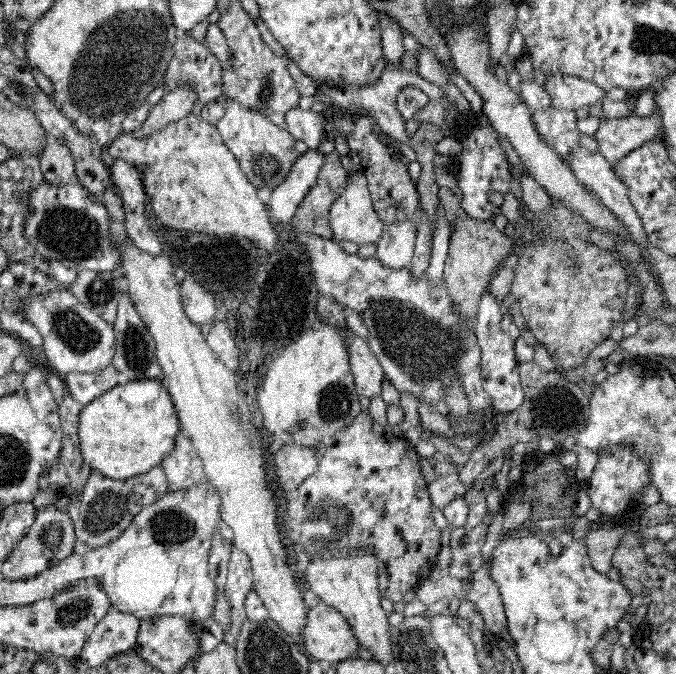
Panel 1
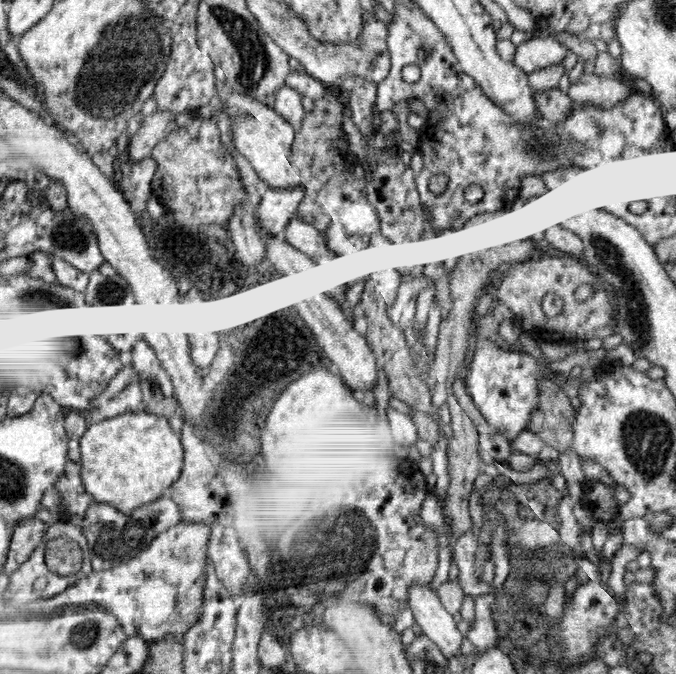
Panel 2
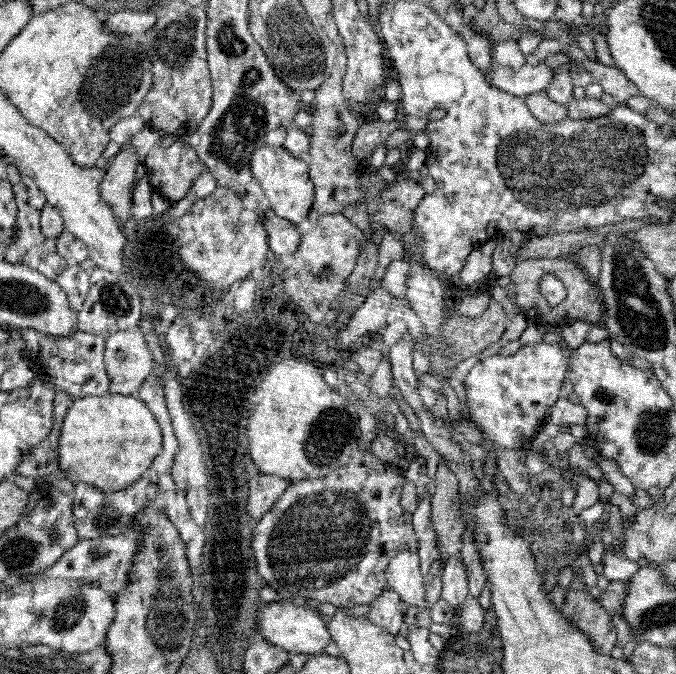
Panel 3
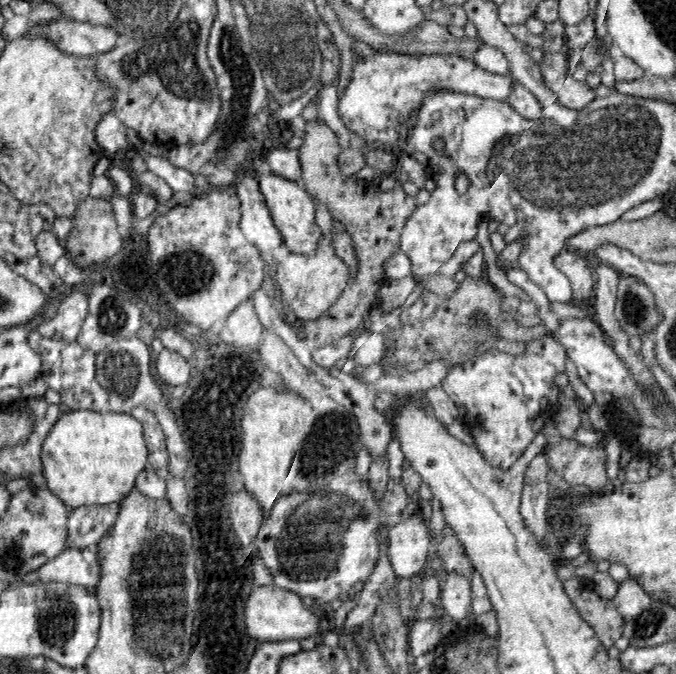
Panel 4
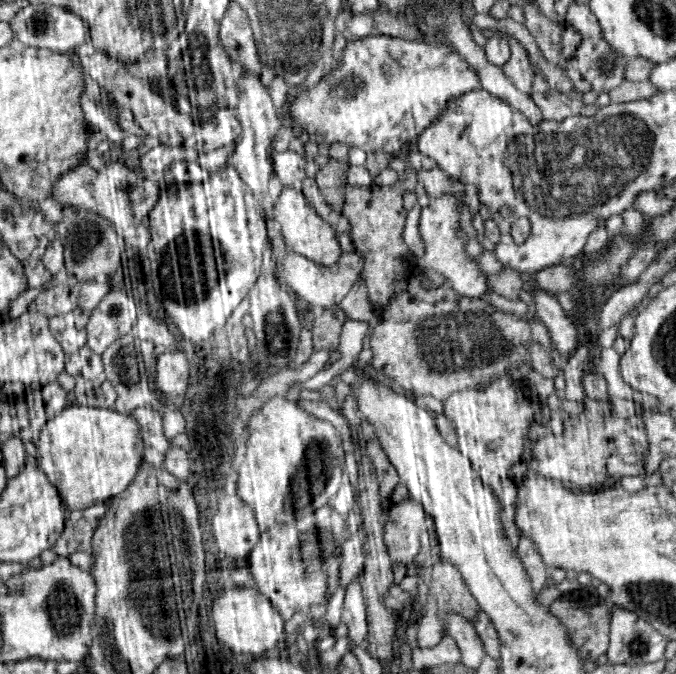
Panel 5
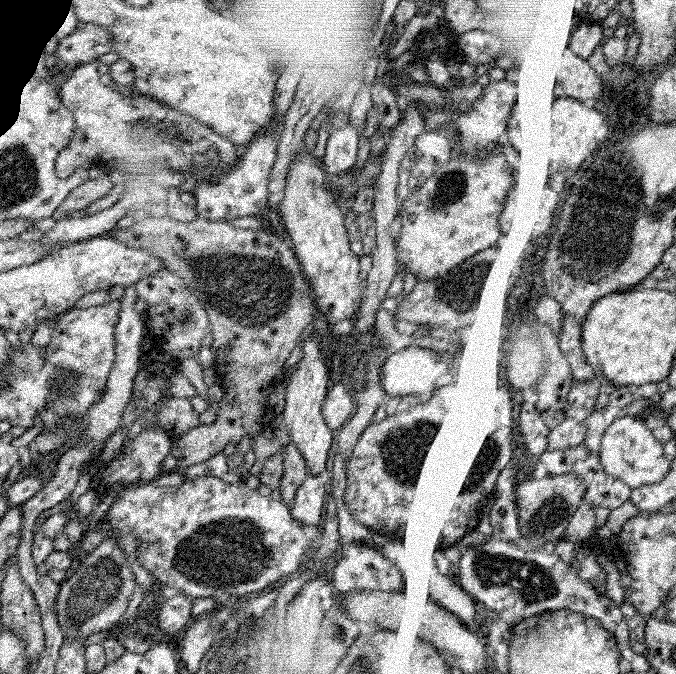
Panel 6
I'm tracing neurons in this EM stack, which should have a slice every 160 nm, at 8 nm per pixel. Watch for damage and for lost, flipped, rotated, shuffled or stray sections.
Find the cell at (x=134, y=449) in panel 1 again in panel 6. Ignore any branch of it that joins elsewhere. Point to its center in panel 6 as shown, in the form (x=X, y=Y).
(x=632, y=335)

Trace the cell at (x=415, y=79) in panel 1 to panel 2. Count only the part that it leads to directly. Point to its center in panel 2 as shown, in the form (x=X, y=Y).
(x=370, y=58)

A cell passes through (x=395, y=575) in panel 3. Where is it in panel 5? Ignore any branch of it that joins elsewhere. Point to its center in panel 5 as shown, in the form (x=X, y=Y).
(x=403, y=539)

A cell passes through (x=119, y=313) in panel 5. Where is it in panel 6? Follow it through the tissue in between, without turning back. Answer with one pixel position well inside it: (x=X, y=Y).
(x=570, y=432)

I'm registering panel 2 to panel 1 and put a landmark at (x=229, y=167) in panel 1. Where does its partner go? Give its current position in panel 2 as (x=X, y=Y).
(x=234, y=159)

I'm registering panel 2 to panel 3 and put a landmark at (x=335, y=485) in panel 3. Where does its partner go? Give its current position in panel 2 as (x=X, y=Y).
(x=345, y=505)

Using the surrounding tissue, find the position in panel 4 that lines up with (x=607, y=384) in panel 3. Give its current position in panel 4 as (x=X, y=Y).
(x=612, y=375)

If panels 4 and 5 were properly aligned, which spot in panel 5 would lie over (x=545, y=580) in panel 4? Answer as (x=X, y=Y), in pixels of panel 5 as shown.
(x=540, y=589)

